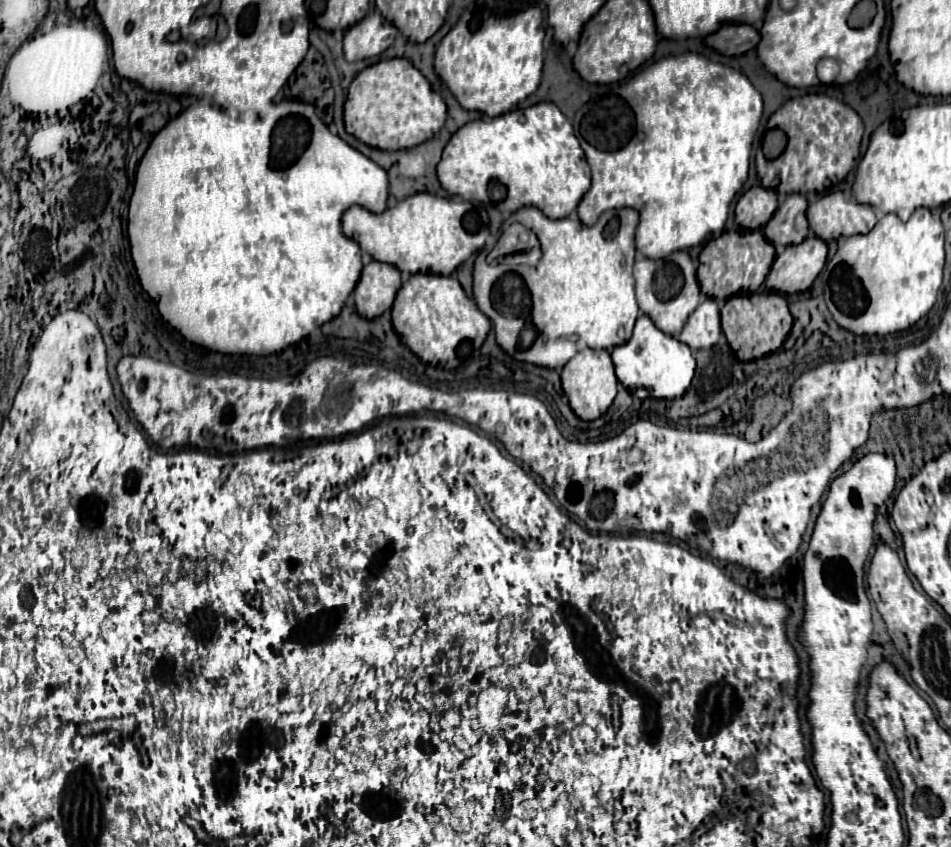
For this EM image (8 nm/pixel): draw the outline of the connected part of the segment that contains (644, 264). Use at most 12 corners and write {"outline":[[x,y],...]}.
{"outline":[[686,251],[638,259],[636,301],[678,337],[700,303]]}

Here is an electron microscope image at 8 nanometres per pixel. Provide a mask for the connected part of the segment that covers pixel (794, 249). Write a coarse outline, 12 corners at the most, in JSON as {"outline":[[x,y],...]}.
{"outline":[[808,237],[786,247],[766,289],[788,295],[810,289],[826,263],[826,243]]}

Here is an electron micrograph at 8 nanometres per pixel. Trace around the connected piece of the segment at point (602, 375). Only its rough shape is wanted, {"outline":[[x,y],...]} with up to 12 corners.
{"outline":[[578,351],[561,386],[582,421],[602,417],[618,381],[608,351]]}

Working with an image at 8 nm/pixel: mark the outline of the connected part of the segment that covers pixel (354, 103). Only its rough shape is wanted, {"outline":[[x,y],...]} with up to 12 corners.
{"outline":[[408,59],[378,61],[348,87],[346,131],[410,149],[446,103]]}

